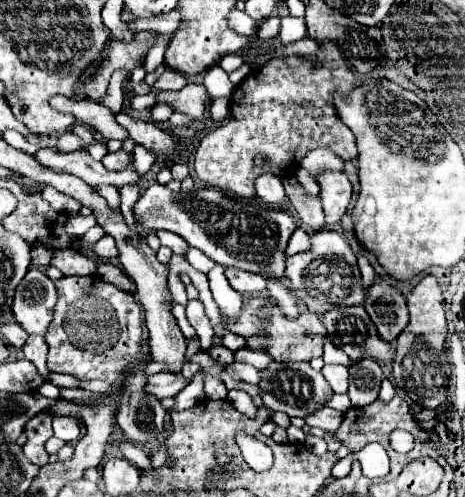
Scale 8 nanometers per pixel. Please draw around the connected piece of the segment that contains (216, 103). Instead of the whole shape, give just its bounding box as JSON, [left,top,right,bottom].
[210,99,230,123]

